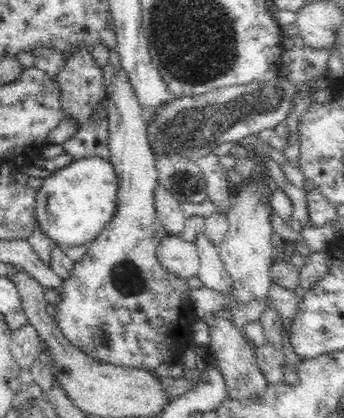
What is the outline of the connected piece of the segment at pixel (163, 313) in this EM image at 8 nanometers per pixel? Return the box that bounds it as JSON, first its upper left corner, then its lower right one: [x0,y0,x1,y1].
[54,68,194,371]

